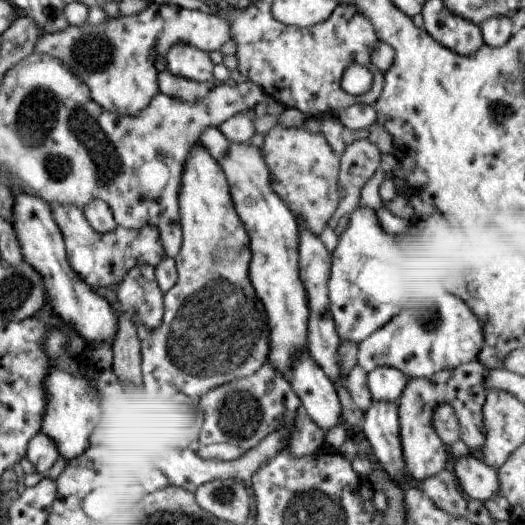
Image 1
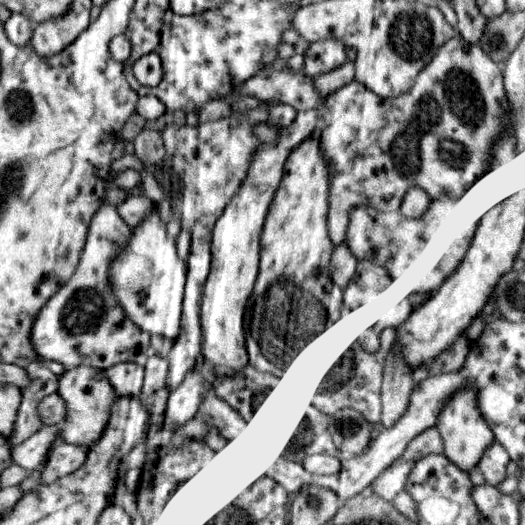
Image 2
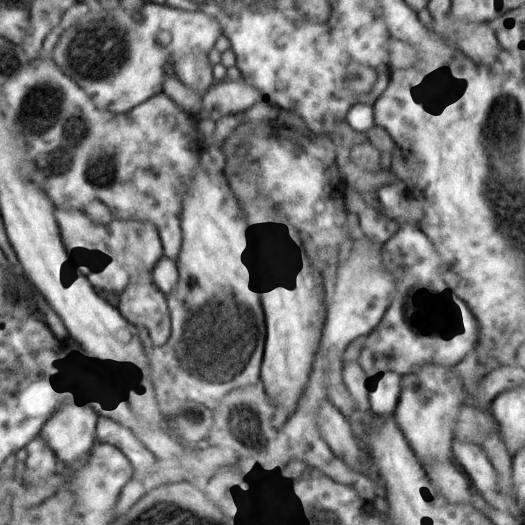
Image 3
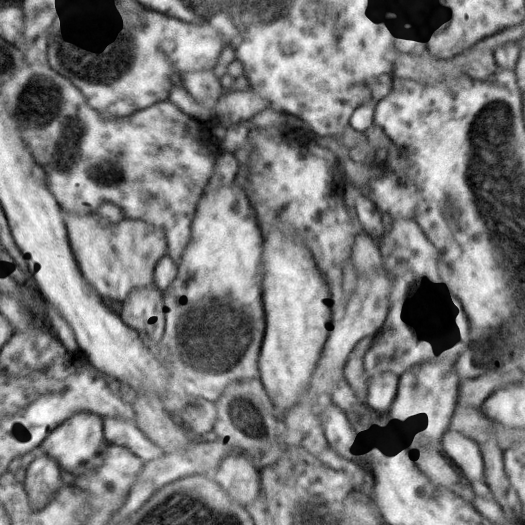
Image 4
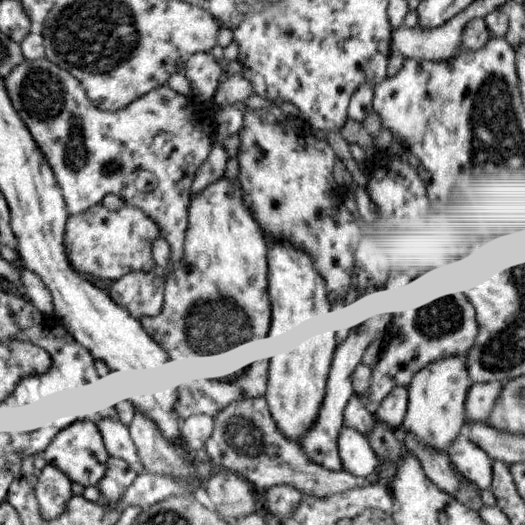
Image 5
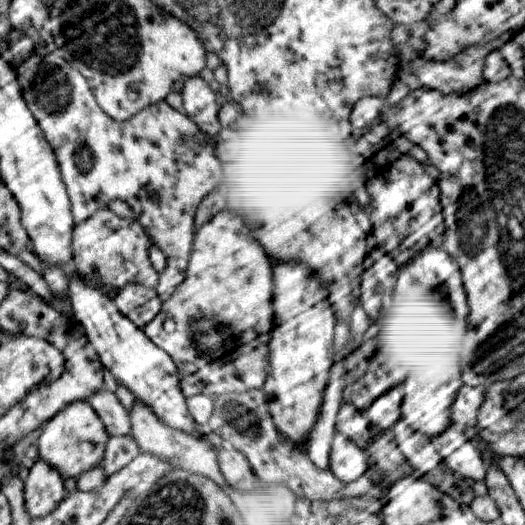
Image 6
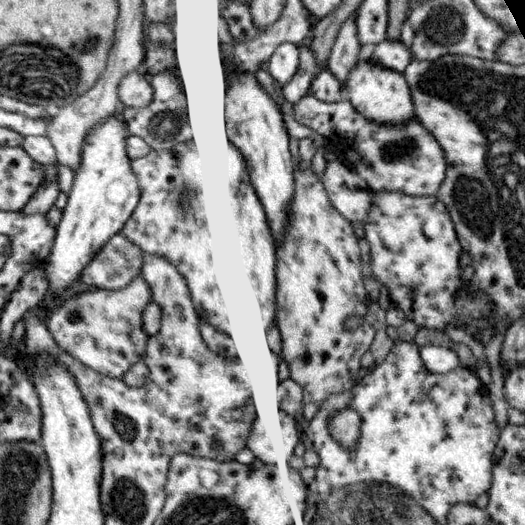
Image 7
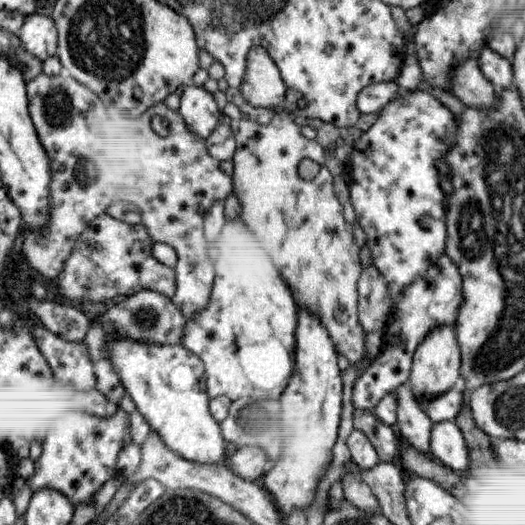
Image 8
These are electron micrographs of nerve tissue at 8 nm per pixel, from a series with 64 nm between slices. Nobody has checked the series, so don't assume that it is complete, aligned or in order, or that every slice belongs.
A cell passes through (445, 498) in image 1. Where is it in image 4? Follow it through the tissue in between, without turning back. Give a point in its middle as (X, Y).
(431, 463)

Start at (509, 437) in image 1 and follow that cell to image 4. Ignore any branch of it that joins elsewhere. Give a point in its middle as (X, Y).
(520, 403)

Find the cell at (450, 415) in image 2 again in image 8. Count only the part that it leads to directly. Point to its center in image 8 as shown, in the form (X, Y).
(78, 454)

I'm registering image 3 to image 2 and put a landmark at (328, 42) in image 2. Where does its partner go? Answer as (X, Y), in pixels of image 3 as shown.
(190, 52)

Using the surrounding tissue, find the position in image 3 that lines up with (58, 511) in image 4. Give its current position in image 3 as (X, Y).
(56, 507)

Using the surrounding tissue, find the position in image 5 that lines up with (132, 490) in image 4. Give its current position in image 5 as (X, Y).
(125, 506)

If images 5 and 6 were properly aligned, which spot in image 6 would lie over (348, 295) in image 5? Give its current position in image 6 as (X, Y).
(355, 299)

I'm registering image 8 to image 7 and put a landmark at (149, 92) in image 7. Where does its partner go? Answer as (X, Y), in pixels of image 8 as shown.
(257, 458)

